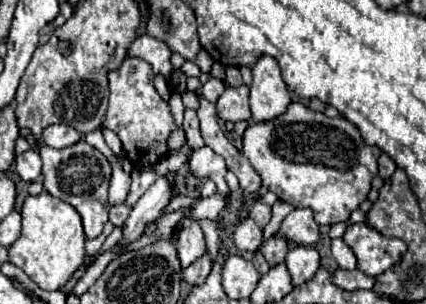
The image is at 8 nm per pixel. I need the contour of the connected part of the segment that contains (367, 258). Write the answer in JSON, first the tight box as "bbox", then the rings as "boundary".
{"bbox":[343,223,407,277],"boundary":[[[365,223],[349,225],[343,241],[353,249],[357,267],[369,277],[385,273],[389,267],[399,263],[407,251],[407,245],[401,239],[385,237]]]}

